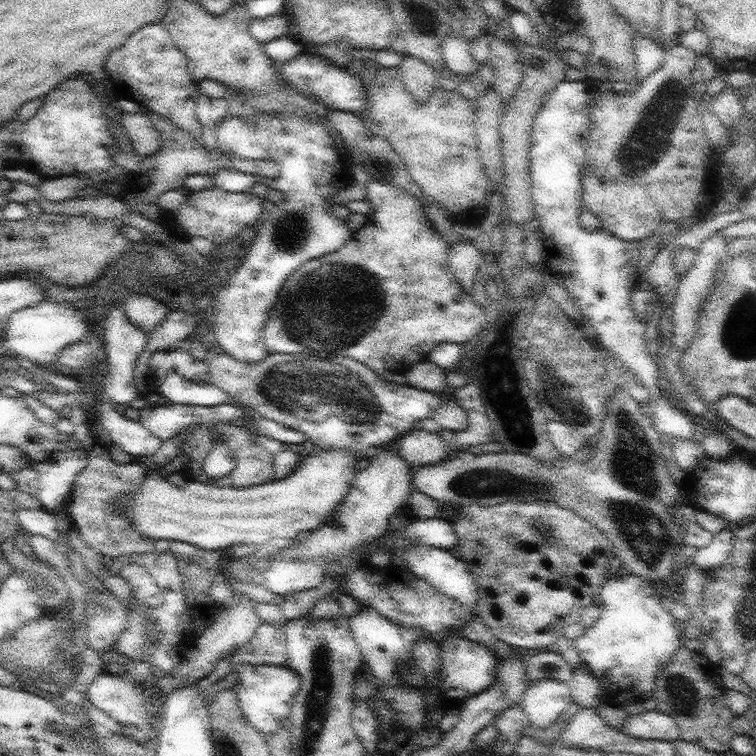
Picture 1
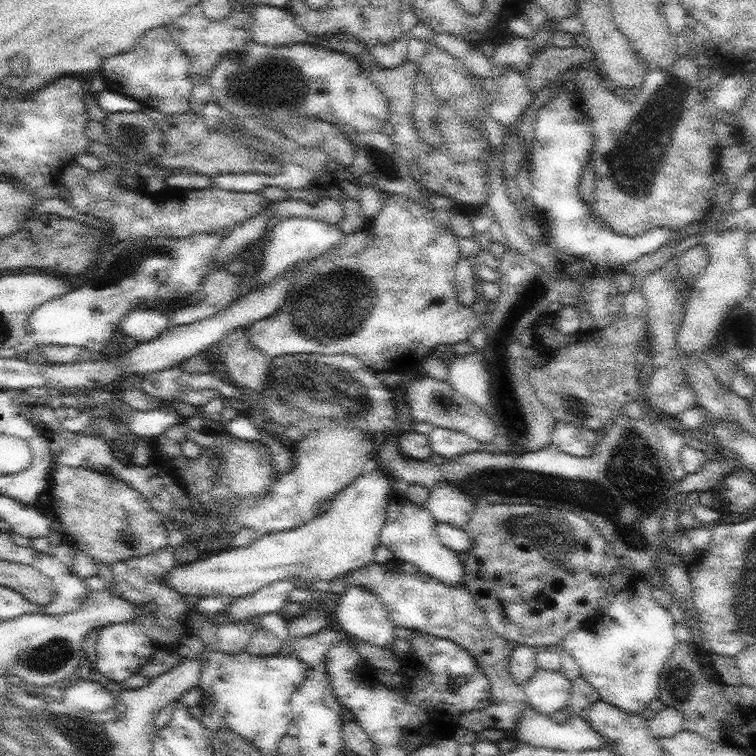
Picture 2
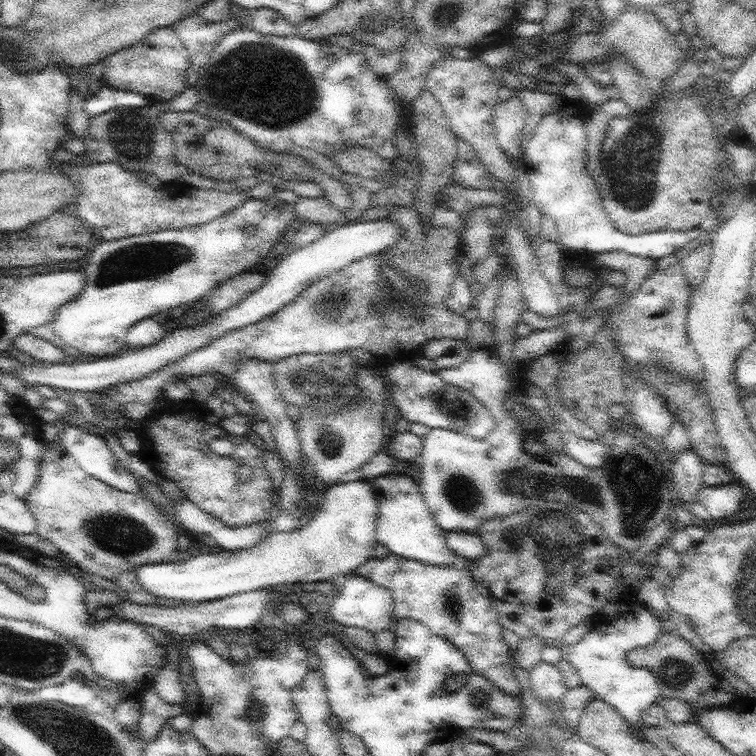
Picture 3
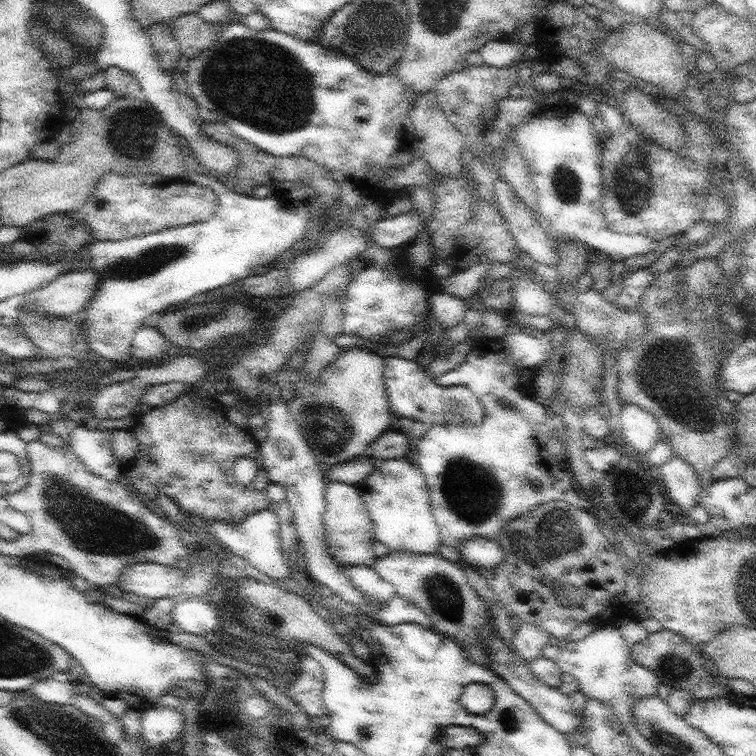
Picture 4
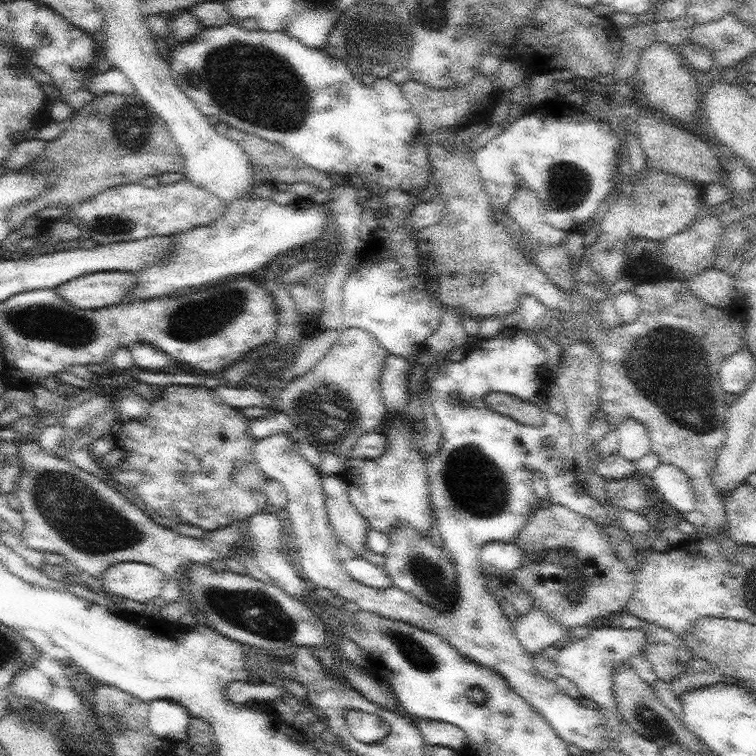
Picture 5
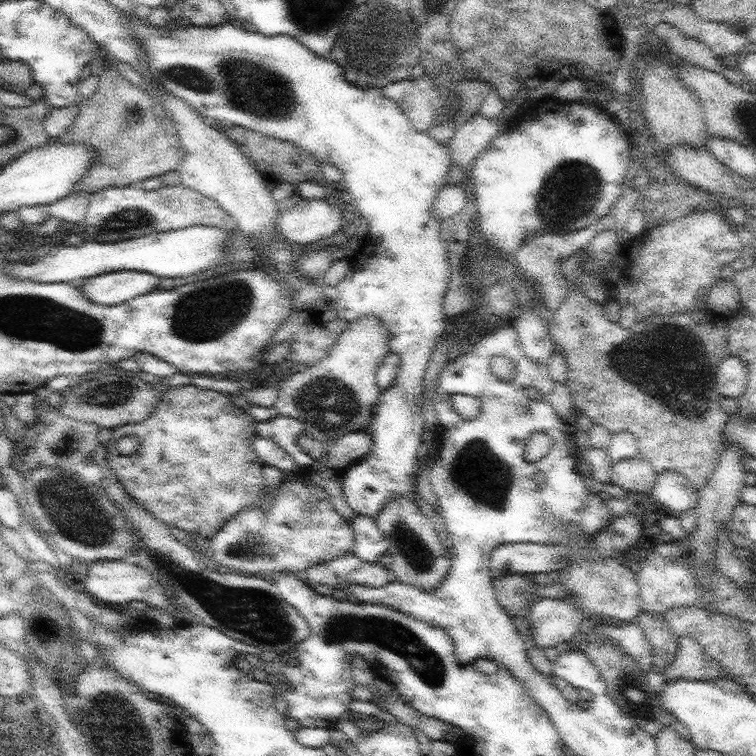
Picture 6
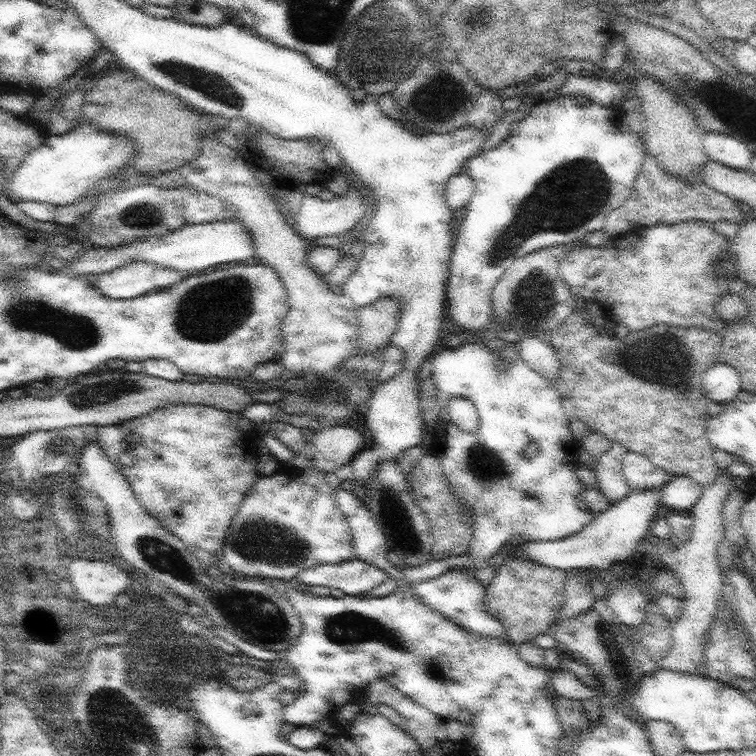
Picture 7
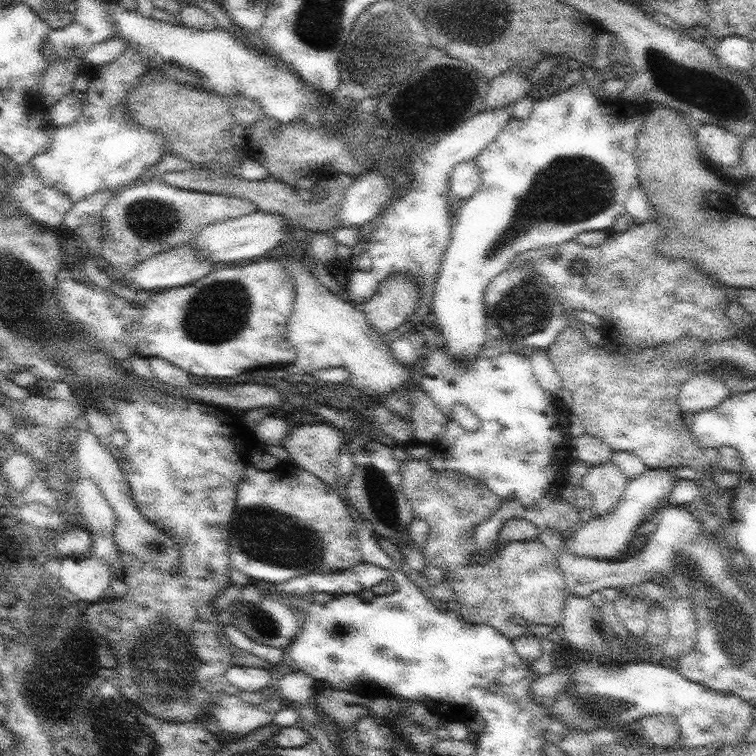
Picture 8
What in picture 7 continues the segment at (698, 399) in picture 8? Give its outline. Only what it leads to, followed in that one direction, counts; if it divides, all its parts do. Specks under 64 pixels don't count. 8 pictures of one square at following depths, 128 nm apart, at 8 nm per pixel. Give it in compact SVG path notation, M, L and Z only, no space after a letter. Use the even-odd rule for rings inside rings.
M716 363L704 376L703 390L711 401L722 403L733 402L742 389L740 371L734 365Z

